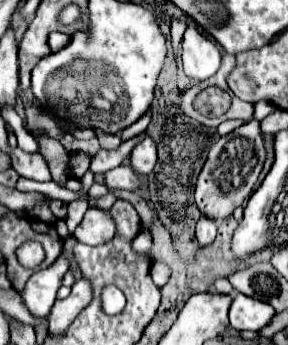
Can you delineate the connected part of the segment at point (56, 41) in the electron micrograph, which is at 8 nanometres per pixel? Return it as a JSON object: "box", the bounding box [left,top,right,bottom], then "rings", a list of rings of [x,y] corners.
{"box":[49,33,71,53],"rings":[[[51,33],[51,35],[49,35],[49,47],[51,47],[51,51],[55,53],[55,51],[63,49],[65,45],[69,45],[69,43],[67,43],[69,39],[71,39],[71,37],[65,35],[65,33]]]}

